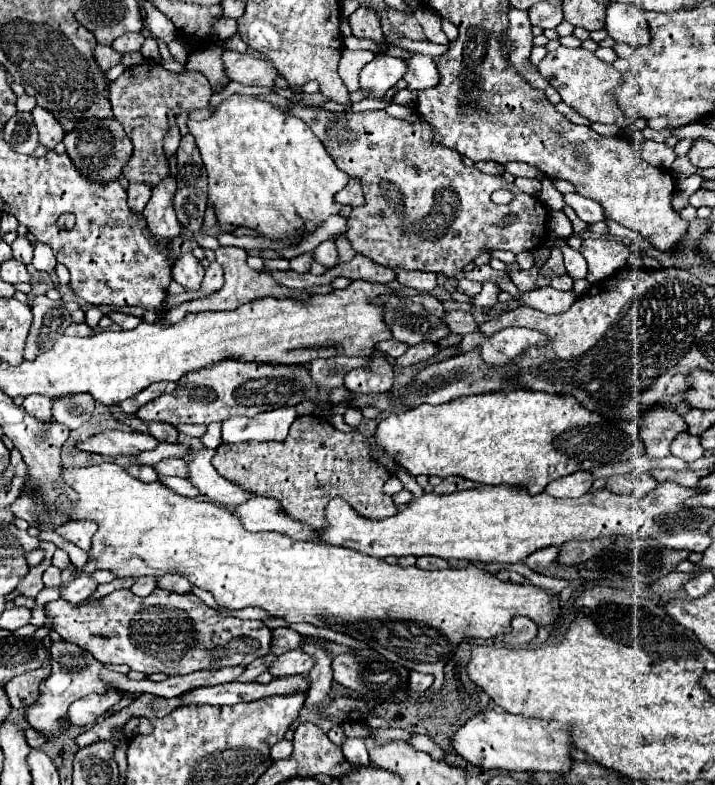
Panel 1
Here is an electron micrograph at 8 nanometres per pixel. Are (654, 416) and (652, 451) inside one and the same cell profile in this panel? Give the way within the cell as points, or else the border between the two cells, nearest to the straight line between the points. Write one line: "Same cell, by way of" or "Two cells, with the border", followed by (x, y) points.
Same cell, by way of (651, 434)

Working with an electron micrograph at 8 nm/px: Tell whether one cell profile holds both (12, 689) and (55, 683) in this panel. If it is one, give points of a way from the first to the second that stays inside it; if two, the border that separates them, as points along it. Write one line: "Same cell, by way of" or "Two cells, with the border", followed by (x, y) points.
Two cells, with the border (27, 707), (37, 701), (40, 695), (41, 683), (45, 682), (45, 679), (51, 674), (51, 660), (49, 659)

